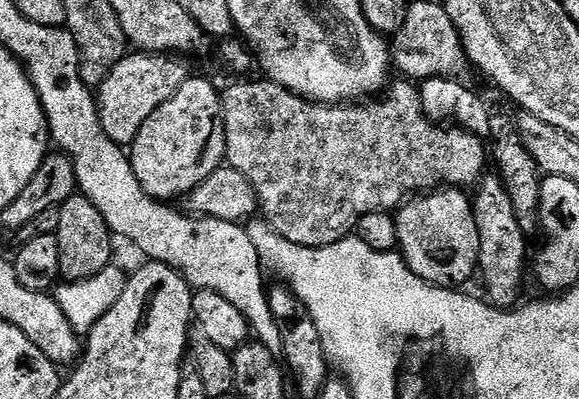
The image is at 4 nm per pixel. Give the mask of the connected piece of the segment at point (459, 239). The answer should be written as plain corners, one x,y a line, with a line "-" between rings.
443,187
429,193
423,193
407,200
397,210
394,217
396,235
398,236
397,248
400,256
406,261
406,265
420,279
424,279
430,285
439,285
441,289
458,289
465,281
475,280
478,273
478,260
480,259
480,231
476,231
476,215
474,214
474,202
466,197
461,188

